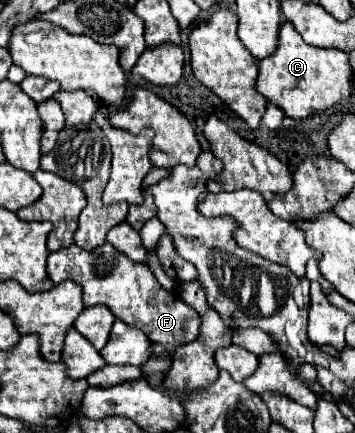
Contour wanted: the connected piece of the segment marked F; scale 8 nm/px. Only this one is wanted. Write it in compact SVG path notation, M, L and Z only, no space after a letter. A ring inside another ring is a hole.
M108 241L104 245L98 245L92 251L84 251L78 245L70 245L64 247L60 251L54 251L48 255L48 277L54 283L72 279L78 285L82 285L84 289L84 305L106 305L120 321L142 329L152 345L160 345L164 347L168 353L172 353L176 347L190 343L198 337L200 333L200 315L196 313L196 309L192 309L190 305L186 305L178 293L170 293L164 287L160 287L160 283L156 281L156 277L152 275L152 271L148 269L146 263L134 263L128 257L124 257L124 253L116 251L116 247L112 247Z

